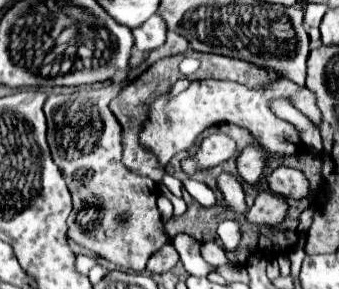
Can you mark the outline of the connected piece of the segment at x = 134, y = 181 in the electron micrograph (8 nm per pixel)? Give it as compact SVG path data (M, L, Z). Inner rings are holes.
M110 83L102 89L86 87L66 95L50 95L44 105L48 145L74 201L68 217L68 237L118 267L144 271L150 255L166 245L168 237L156 207L156 183L122 167L122 127L108 109L120 87ZM118 215L126 215L128 221L118 223Z

